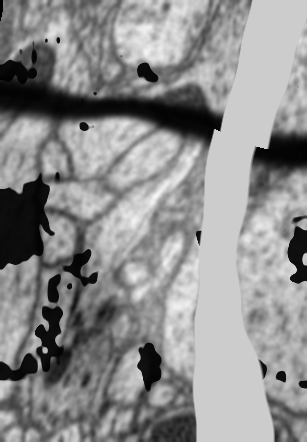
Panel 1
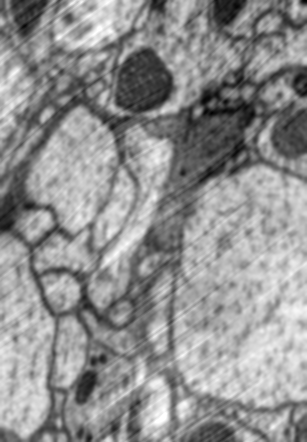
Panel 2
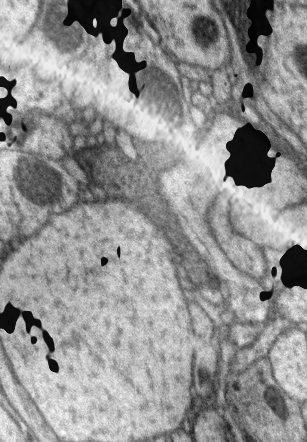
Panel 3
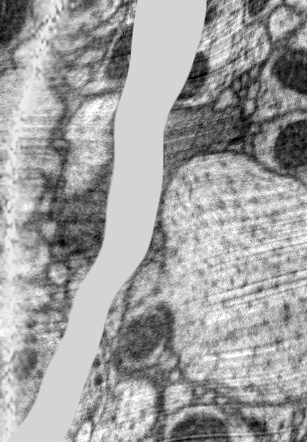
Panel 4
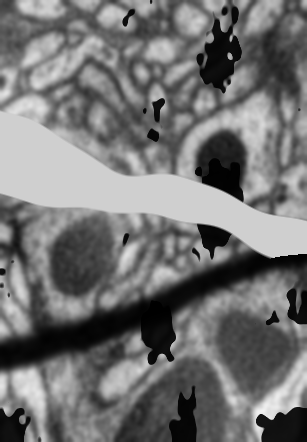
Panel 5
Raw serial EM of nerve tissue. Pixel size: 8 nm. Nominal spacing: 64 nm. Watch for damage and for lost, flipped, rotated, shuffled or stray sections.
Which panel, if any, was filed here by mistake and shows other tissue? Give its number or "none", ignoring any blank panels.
5

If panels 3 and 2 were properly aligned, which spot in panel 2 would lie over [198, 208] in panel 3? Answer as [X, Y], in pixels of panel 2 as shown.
[135, 179]

